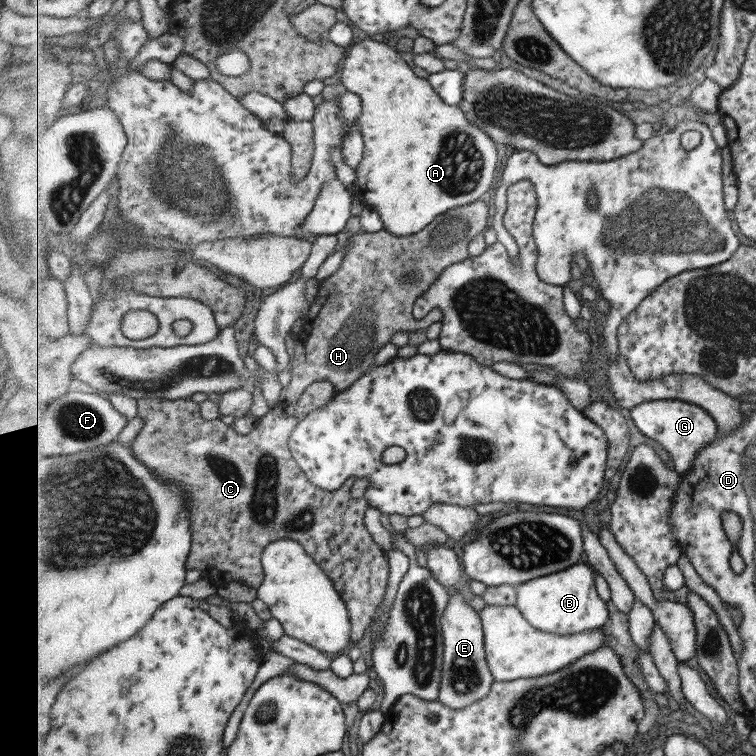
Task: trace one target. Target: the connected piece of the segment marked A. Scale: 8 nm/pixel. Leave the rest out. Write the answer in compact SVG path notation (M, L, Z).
M365 40L352 46L345 58L341 80L349 92L363 99L363 113L358 118L366 143L363 162L353 182L356 196L381 215L387 230L399 236L417 234L447 211L470 205L481 199L495 183L499 153L494 139L471 122L459 105L447 104L428 79L419 78L410 60L403 60L397 48Z

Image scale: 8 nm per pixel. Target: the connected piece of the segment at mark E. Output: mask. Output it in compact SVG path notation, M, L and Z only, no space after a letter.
M455 593L450 596L446 614L442 618L444 634L444 663L442 668L442 685L438 700L449 708L467 708L490 694L494 684L486 657L485 634L480 613L475 612L466 603L463 594Z

